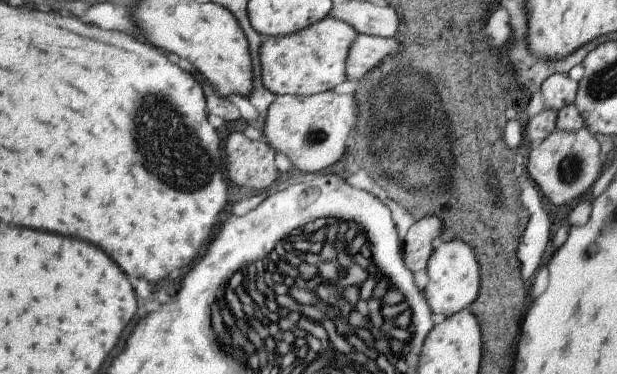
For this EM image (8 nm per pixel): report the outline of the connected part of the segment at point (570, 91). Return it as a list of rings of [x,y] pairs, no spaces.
[[[567,74],[550,75],[539,89],[545,102],[544,110],[558,112],[561,108],[574,103],[578,83]]]

